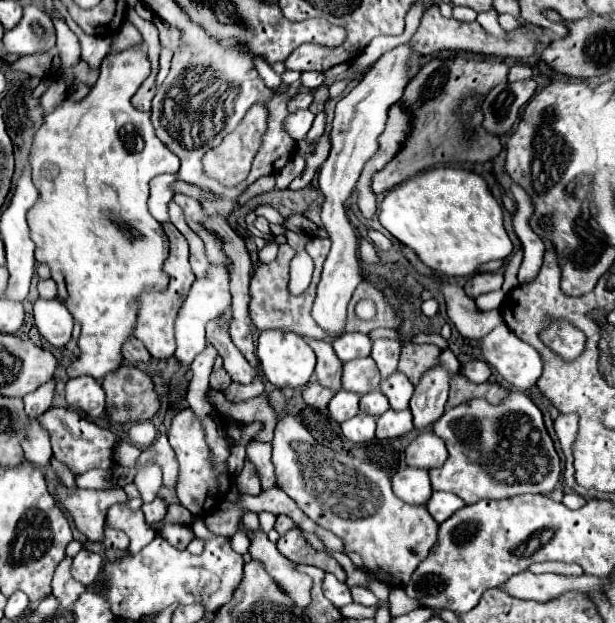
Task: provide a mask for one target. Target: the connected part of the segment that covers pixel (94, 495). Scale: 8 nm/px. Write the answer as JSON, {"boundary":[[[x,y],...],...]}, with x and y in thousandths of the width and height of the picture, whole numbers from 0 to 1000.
{"boundary":[[[104,777],[94,780],[94,796],[107,819],[117,825],[120,841],[130,854],[140,857],[150,870],[169,867],[169,831],[172,815],[189,806],[205,803],[205,790],[198,783],[185,787],[107,787]]]}

